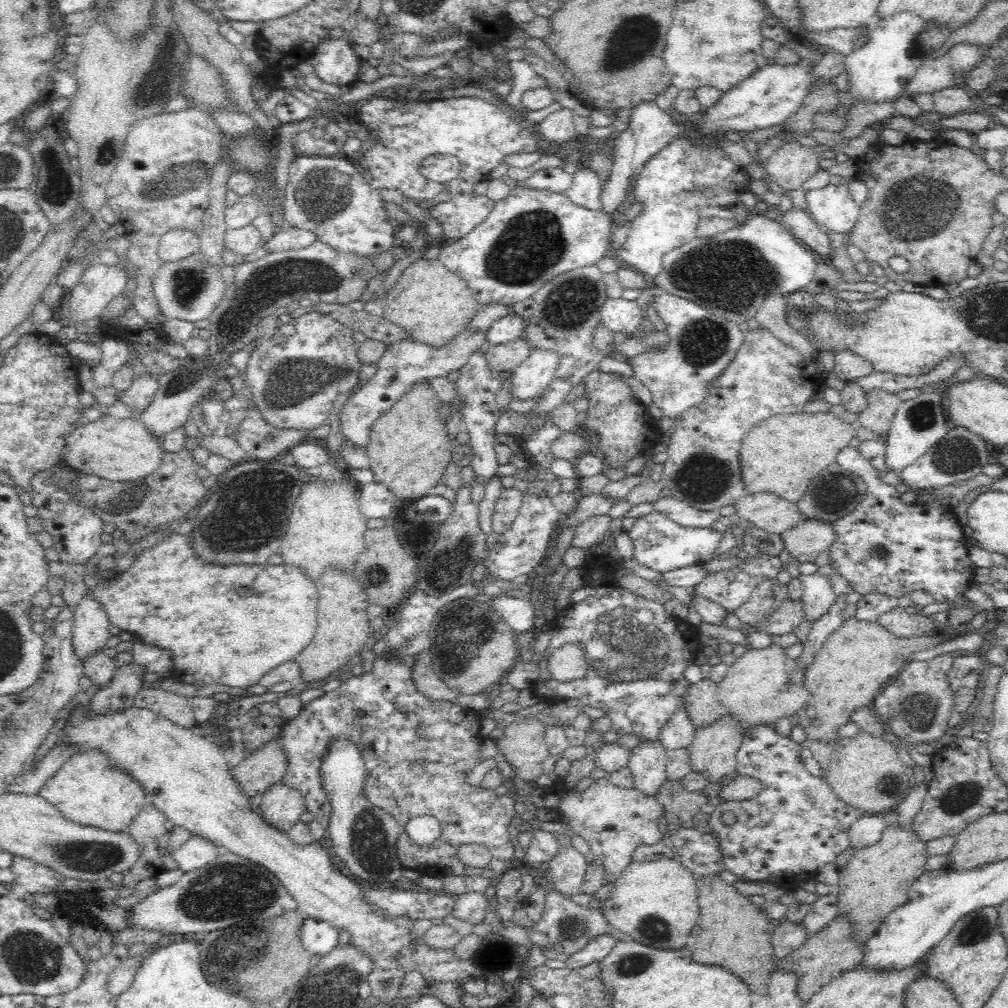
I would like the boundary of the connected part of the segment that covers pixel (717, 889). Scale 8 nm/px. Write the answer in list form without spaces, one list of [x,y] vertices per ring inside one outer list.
[[[717,874],[697,876],[697,893],[699,902],[697,926],[700,928],[700,934],[696,936],[697,943],[692,946],[692,958],[700,964],[716,964],[727,968],[750,987],[752,994],[766,995],[770,981],[768,972],[777,968],[779,964],[779,958],[774,954],[771,943],[775,926],[772,925],[766,913],[752,903],[748,895],[740,893],[733,883],[724,882]]]

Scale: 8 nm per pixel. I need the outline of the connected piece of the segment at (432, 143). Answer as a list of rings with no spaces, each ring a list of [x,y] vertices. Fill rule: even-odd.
[[[460,96],[460,98],[446,98],[446,100],[432,100],[430,102],[411,102],[390,100],[390,98],[368,98],[360,102],[353,119],[363,126],[363,135],[379,136],[379,143],[372,146],[364,153],[359,153],[359,159],[352,160],[360,169],[360,174],[366,183],[375,189],[388,188],[398,190],[405,199],[414,199],[413,202],[420,204],[423,202],[429,210],[431,216],[440,223],[444,241],[454,241],[464,238],[473,228],[476,228],[490,214],[496,200],[492,200],[485,194],[474,192],[476,184],[488,178],[490,172],[496,167],[504,164],[506,156],[514,153],[542,152],[538,146],[536,133],[522,129],[522,126],[514,119],[507,116],[504,110],[494,106],[482,98],[470,98],[470,96]],[[446,153],[457,156],[460,160],[459,176],[450,182],[436,183],[429,182],[420,172],[420,164],[423,158],[430,154]],[[440,192],[450,192],[451,198],[447,203],[431,204],[433,198]]]

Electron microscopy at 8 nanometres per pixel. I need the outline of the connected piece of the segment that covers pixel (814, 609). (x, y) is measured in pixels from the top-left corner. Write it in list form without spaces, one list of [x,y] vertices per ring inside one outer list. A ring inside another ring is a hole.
[[[819,572],[810,576],[801,576],[803,589],[801,601],[804,603],[805,620],[808,622],[818,620],[834,604],[837,595],[831,577]]]

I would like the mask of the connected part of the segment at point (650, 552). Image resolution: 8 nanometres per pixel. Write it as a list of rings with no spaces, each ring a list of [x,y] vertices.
[[[656,510],[638,518],[628,531],[634,543],[633,558],[640,564],[660,573],[674,571],[686,566],[695,566],[709,561],[719,548],[723,535],[713,528],[691,528],[676,524],[664,513]]]

